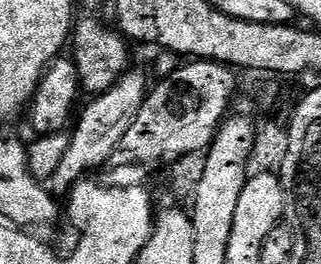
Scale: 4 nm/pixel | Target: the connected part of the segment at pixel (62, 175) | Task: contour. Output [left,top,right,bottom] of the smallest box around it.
[48,69,148,196]

